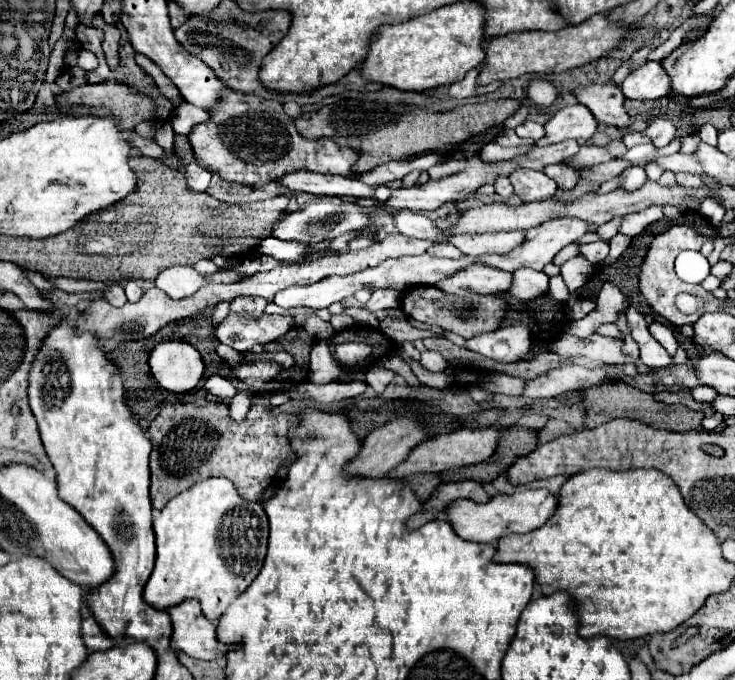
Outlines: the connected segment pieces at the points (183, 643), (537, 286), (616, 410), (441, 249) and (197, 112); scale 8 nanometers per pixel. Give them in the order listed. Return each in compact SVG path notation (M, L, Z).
M185 599L167 609L167 613L173 623L171 649L203 661L215 661L227 655L229 645L217 639L217 627L201 613L201 603L197 599Z
M523 267L523 269L513 271L511 275L513 275L513 283L509 289L511 297L529 301L549 291L549 277L543 271L533 271L533 269Z
M621 381L617 383L605 383L601 387L591 387L583 391L583 403L587 409L587 427L599 427L615 417L629 417L629 419L639 419L645 421L651 427L657 429L669 429L669 431L691 431L701 425L701 413L687 409L685 405L665 405L657 403L651 399L649 393L643 393L631 385L625 385Z
M451 243L435 245L435 247L427 249L427 253L435 255L435 257L447 257L447 259L461 259L461 257L463 257L463 253L461 253L455 245L451 245Z
M185 101L175 109L175 115L171 117L173 129L177 133L181 133L181 135L189 135L195 125L207 123L207 121L211 121L211 117L209 117L207 111L203 111L199 107L193 107L193 105L185 103Z

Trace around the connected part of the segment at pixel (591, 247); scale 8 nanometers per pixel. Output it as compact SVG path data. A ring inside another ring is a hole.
M589 241L583 245L583 257L591 263L601 263L609 255L609 243L607 241Z

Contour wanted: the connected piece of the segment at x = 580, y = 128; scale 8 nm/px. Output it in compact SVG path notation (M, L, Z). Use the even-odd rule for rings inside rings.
M567 105L545 123L545 135L535 143L547 147L565 139L589 139L597 131L597 121L583 105Z

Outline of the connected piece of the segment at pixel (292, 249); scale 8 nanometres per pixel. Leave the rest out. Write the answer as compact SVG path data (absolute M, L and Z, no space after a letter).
M267 237L259 245L259 253L269 255L277 261L295 261L301 255L307 255L307 251L321 251L329 245L331 241L321 241L321 243L301 243L301 241L281 241L277 237Z

